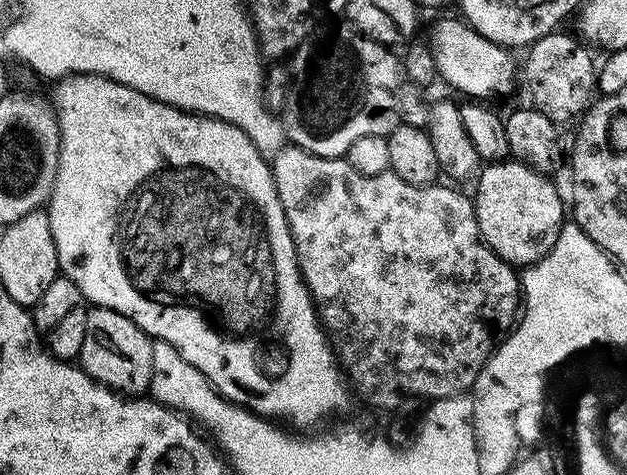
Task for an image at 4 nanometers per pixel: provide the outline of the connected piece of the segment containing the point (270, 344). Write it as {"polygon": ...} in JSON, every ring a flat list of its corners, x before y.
{"polygon":[[67,74,58,78,53,86,52,105,60,128,60,148,56,152,58,165,54,168,54,188,50,191,48,213,58,253,58,269,76,284,76,288,80,288,87,303,120,312,151,339,172,344,180,357,196,367,222,397,264,418,291,422,286,424,302,428,298,426,314,426,325,418,344,413,350,406,352,387,334,357,330,339,314,308,314,300,298,271,290,225,276,192,274,171,267,155,261,154,240,128,219,118,208,118,204,114,192,114,189,110,169,106,105,74]]}

